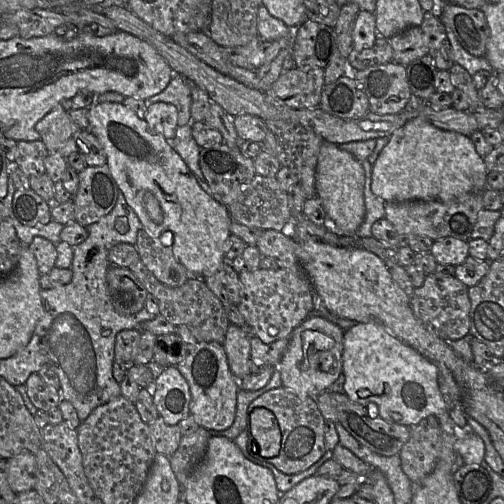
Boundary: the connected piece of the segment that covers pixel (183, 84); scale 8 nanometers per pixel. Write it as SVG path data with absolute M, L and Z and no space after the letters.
M174 73L168 86L160 93L145 99L148 106L155 102L173 104L178 110L178 127L192 123L191 121L191 82L184 76Z

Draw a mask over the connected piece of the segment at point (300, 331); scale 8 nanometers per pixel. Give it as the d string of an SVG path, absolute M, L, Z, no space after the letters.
M310 315L289 336L288 346L277 365L282 387L310 397L317 397L328 391L331 384L343 373L343 345L343 329L319 315Z

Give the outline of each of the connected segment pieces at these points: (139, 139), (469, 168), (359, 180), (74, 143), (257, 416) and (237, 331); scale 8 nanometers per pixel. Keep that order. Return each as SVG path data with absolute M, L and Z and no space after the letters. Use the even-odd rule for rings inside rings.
M104 102L93 105L88 110L88 120L88 130L97 137L102 145L107 156L110 173L123 193L127 204L136 213L143 229L155 238L160 238L163 232L171 232L174 257L190 275L202 278L215 273L225 262L224 244L231 234L232 219L227 208L202 190L195 175L171 143L164 136L150 130L147 121L139 118L133 110L123 103ZM147 192L152 193L160 203L163 221L159 224L151 220L144 207L143 196Z
M424 117L396 130L372 167L371 190L385 203L404 201L449 202L463 195L482 193L487 187L487 167L468 136L445 131Z
M324 141L318 157L315 176L316 196L321 200L322 207L336 226L345 231L346 236L353 236L365 220L366 208L364 200L365 171L361 161L350 152L341 149L337 144Z
M61 104L38 121L35 129L49 153L59 153L65 158L79 153L78 135L82 129L72 121Z
M264 407L253 410L249 414L248 431L259 446L257 455L262 458L273 458L279 454L281 431L272 411Z
M230 323L222 345L235 378L239 380L250 374L251 344L241 327Z

